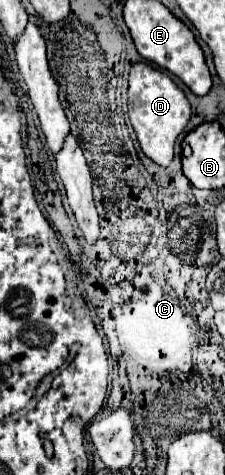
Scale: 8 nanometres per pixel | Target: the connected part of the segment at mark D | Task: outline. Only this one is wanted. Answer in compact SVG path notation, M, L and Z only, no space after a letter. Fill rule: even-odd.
M140 61L132 65L128 77L128 105L130 105L130 123L136 131L142 153L160 167L168 167L174 157L176 137L190 121L190 103L184 91L160 69L154 69L150 63Z

